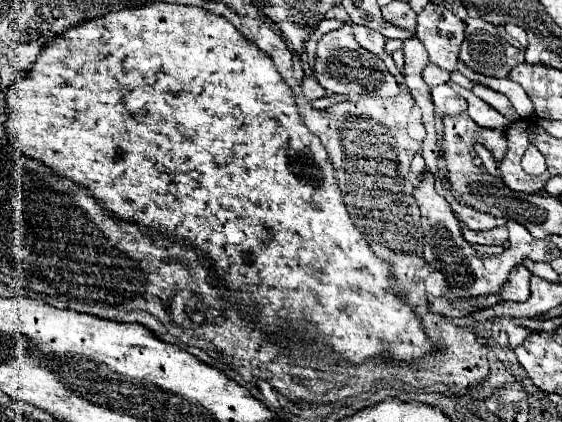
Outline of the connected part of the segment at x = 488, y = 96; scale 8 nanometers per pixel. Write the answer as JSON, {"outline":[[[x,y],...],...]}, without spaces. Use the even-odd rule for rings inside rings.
{"outline":[[[481,84],[474,85],[473,93],[486,102],[486,104],[490,104],[494,110],[498,110],[510,122],[516,122],[518,120],[516,110],[512,108],[510,100],[504,94],[498,94],[498,92],[494,92],[494,90],[490,90],[490,88],[486,88],[486,86],[482,86]]]}

